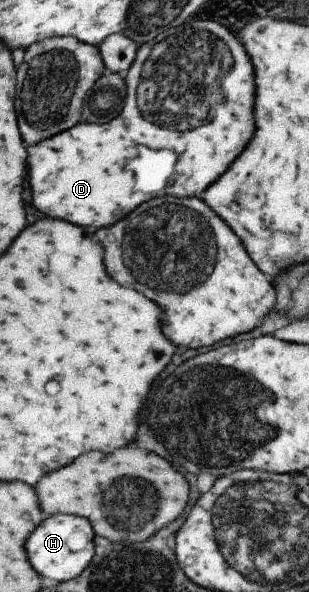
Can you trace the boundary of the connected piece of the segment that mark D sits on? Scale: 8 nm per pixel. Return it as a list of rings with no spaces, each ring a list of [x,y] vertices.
[[[203,20],[203,28],[201,28],[201,24],[191,26],[191,24],[182,23],[177,28],[166,28],[165,34],[159,34],[157,38],[144,43],[138,45],[131,66],[123,74],[126,95],[117,118],[113,118],[107,124],[91,124],[82,120],[73,128],[69,128],[61,134],[54,134],[27,148],[27,184],[31,190],[31,202],[41,214],[45,214],[49,218],[73,222],[75,226],[81,226],[81,228],[87,228],[87,226],[101,228],[101,226],[111,226],[113,222],[123,218],[127,212],[131,212],[135,206],[139,206],[141,202],[145,202],[149,198],[155,198],[155,196],[167,196],[167,194],[169,196],[199,196],[213,180],[217,180],[217,176],[227,168],[227,164],[243,150],[243,146],[251,138],[251,134],[253,134],[253,116],[251,116],[253,68],[251,68],[251,62],[249,62],[245,50],[241,48],[241,44],[233,38],[233,34],[227,28],[223,28],[221,24],[211,22],[211,20]]]

